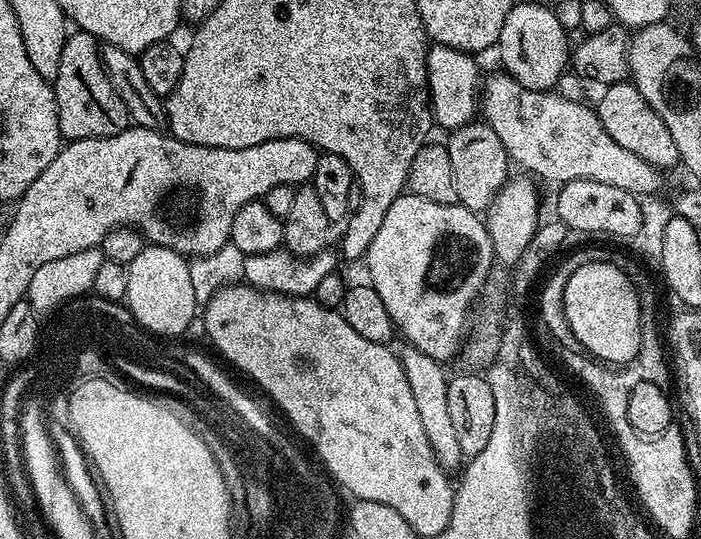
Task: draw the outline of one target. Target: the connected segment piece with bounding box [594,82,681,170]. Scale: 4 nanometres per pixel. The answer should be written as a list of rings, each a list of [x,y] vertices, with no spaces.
[[[610,84],[601,92],[604,93],[601,94],[600,101],[595,101],[594,107],[606,134],[610,134],[610,138],[614,138],[618,146],[630,150],[630,154],[638,154],[638,158],[661,170],[681,163],[678,146],[674,146],[674,138],[670,135],[666,122],[662,122],[662,118],[658,118],[656,111],[648,105],[646,98],[638,94],[635,84]]]

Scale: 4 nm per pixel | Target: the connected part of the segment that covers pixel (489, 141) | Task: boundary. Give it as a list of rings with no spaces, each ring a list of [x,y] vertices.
[[[486,122],[464,124],[461,128],[451,129],[446,147],[450,154],[450,167],[454,170],[454,190],[456,199],[464,207],[477,214],[487,213],[496,202],[500,188],[510,179],[510,161],[502,138]]]

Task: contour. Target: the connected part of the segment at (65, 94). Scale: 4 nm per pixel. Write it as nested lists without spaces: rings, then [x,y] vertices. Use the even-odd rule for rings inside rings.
[[[73,31],[62,46],[62,62],[54,81],[60,135],[65,141],[113,136],[130,127],[127,108],[103,66],[101,45],[89,32]]]

